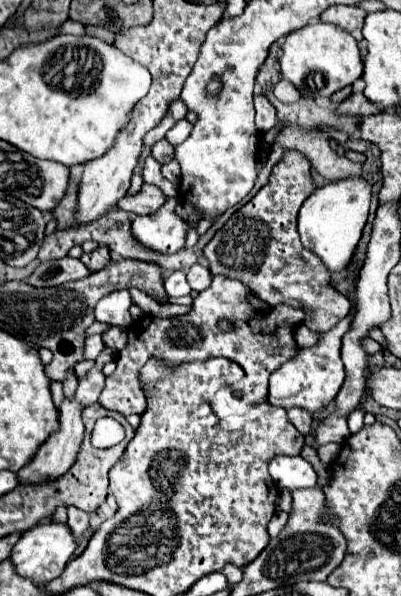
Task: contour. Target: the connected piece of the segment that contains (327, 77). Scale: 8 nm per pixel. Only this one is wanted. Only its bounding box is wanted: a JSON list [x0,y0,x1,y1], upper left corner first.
[279,23,363,97]

